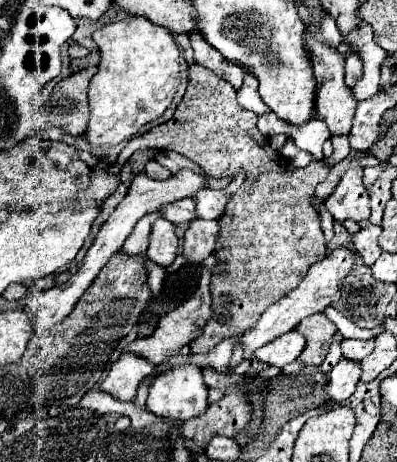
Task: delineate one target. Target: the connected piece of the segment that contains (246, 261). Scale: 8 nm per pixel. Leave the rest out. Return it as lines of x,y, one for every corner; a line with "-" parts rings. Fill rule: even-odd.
192,65
188,69
186,95
182,97
180,105
176,107
174,117
168,123
152,127
142,137
130,139
126,143
126,147
120,151
116,163
112,167
108,167
110,173
120,175
122,165
132,157
132,153
136,153
142,147
152,147
152,149
176,151
176,153
188,157
190,161
200,165
202,171
210,177
224,177
224,175
234,177
240,169
248,171
246,183
230,199
224,215
220,217
222,229
220,229
216,249
214,249
214,257
220,259
220,273
212,275
214,317
204,327
204,333
190,343
192,353
208,353
222,339
236,337
232,363
224,371
226,375
230,375
236,369
236,365
242,361
242,343
240,343
242,331
250,329
272,303
276,303
278,299
282,299
284,295
294,291
294,287
298,287
302,283
302,279
306,277
310,265
316,263
318,259
326,257
326,253
328,253
324,233
320,227
320,215
310,205
310,197
312,197
316,185
326,179
330,167
326,167
322,161
312,161
308,167
292,167
290,163
280,159
280,155
268,145
268,139
256,129
256,121
258,121
256,113
246,111
238,105
236,91
234,91
234,87
230,87
230,83
226,83
224,79
218,79
218,75
214,75
212,71
206,71
206,67
202,67
202,65

